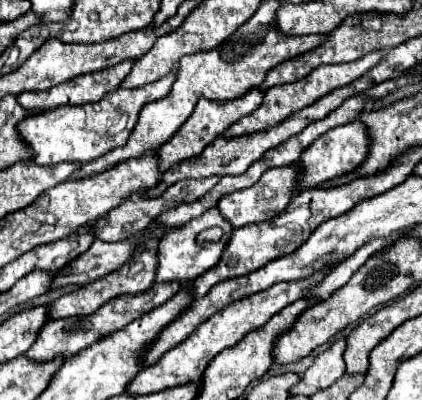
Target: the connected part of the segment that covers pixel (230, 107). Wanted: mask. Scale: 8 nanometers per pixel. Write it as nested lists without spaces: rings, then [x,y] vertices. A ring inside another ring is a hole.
[[[258,88],[246,92],[242,98],[236,100],[228,100],[228,102],[212,102],[212,100],[200,100],[192,112],[192,116],[188,118],[188,122],[164,144],[158,148],[158,160],[160,160],[160,174],[164,174],[172,164],[182,162],[186,158],[194,158],[198,156],[214,138],[222,136],[234,122],[238,122],[242,116],[254,112],[260,104],[262,104],[264,92],[260,92]]]

